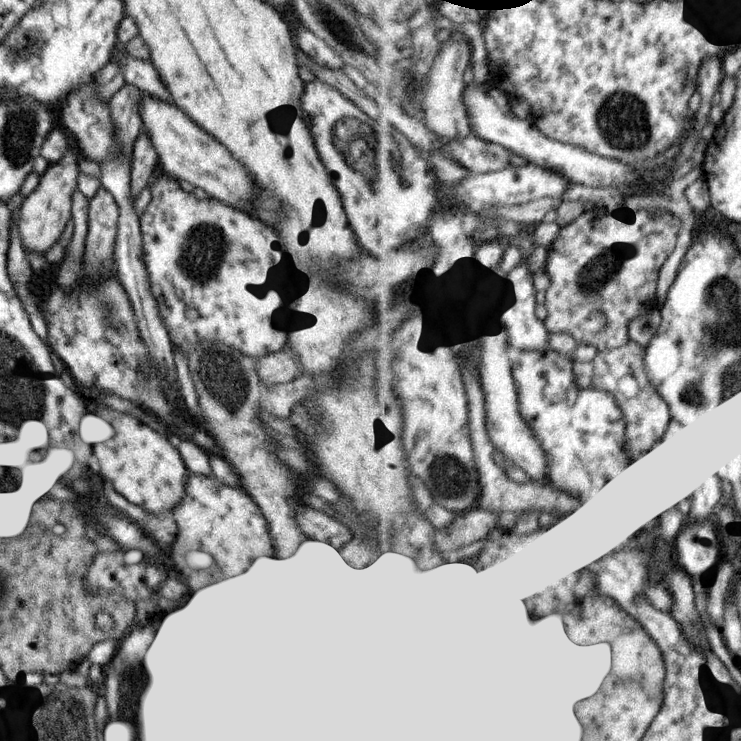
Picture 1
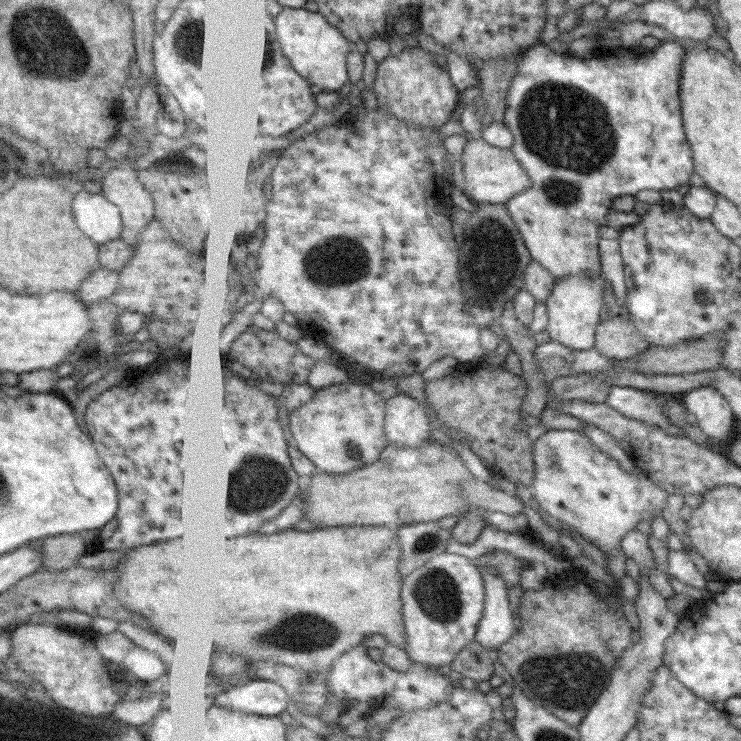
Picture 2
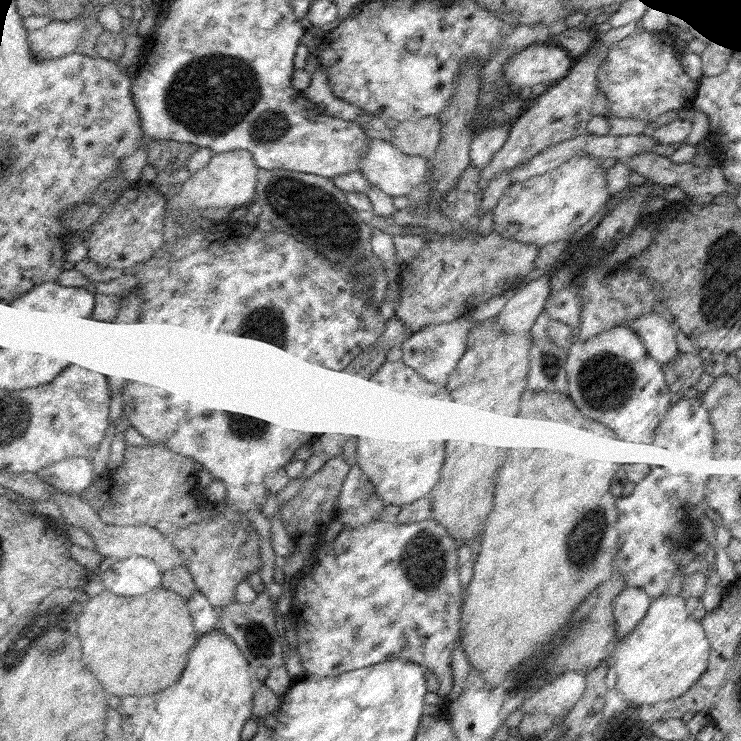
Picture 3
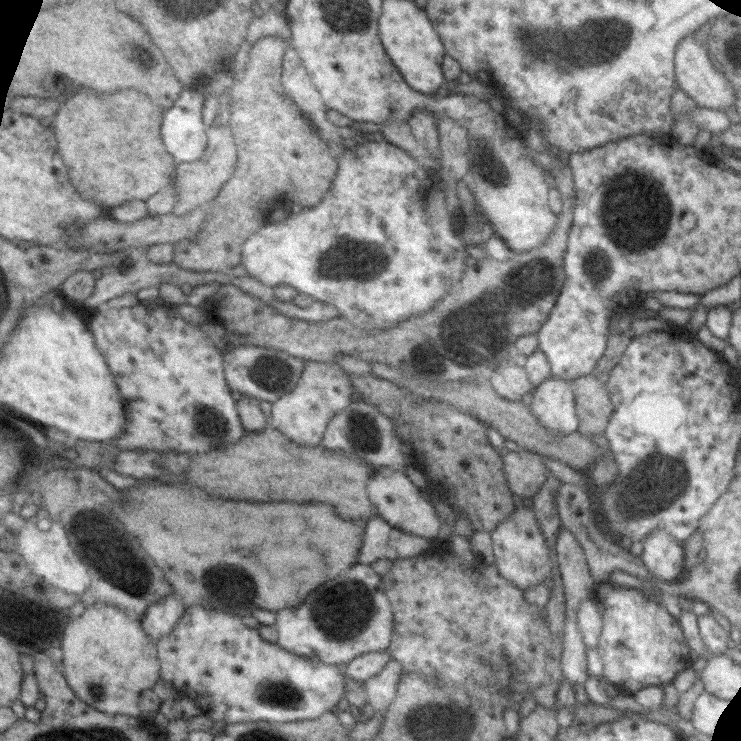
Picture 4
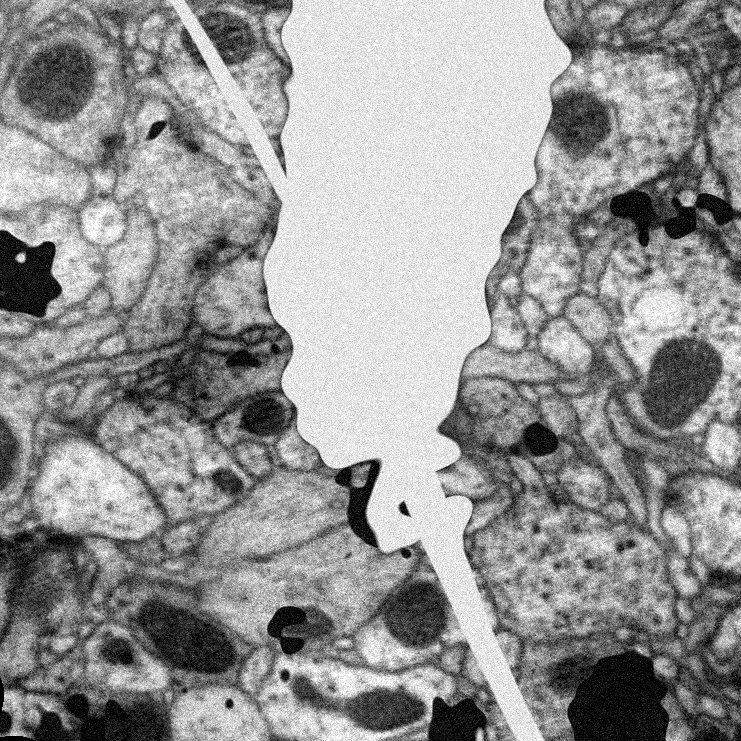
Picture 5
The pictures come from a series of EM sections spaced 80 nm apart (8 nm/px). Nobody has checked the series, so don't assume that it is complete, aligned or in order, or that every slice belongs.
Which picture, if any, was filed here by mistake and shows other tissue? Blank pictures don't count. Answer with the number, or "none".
1

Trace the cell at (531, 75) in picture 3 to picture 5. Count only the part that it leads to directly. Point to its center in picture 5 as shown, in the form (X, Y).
(723, 442)

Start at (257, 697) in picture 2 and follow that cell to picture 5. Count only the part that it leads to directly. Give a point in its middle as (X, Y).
(259, 666)

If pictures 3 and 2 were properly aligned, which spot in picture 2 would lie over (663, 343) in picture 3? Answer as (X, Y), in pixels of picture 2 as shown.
(490, 639)

